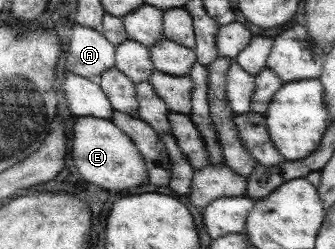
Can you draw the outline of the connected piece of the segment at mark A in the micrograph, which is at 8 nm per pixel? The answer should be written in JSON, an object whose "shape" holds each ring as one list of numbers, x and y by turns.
{"shape":[[76,24,69,38,65,55,65,70,77,76,96,80,115,64,115,47,100,30]]}

